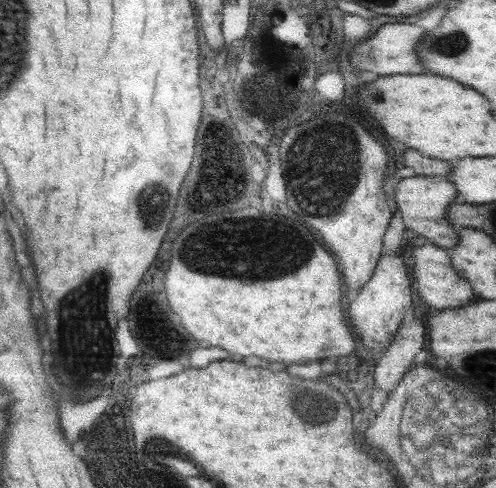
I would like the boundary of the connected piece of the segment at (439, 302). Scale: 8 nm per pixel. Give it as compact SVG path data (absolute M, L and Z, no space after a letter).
M430 242L426 245L416 246L410 255L414 257L414 278L418 286L418 294L424 299L426 306L431 310L444 310L466 306L468 302L476 302L480 298L468 279L464 279L454 267L452 267L452 254L449 254L444 247L436 246Z

